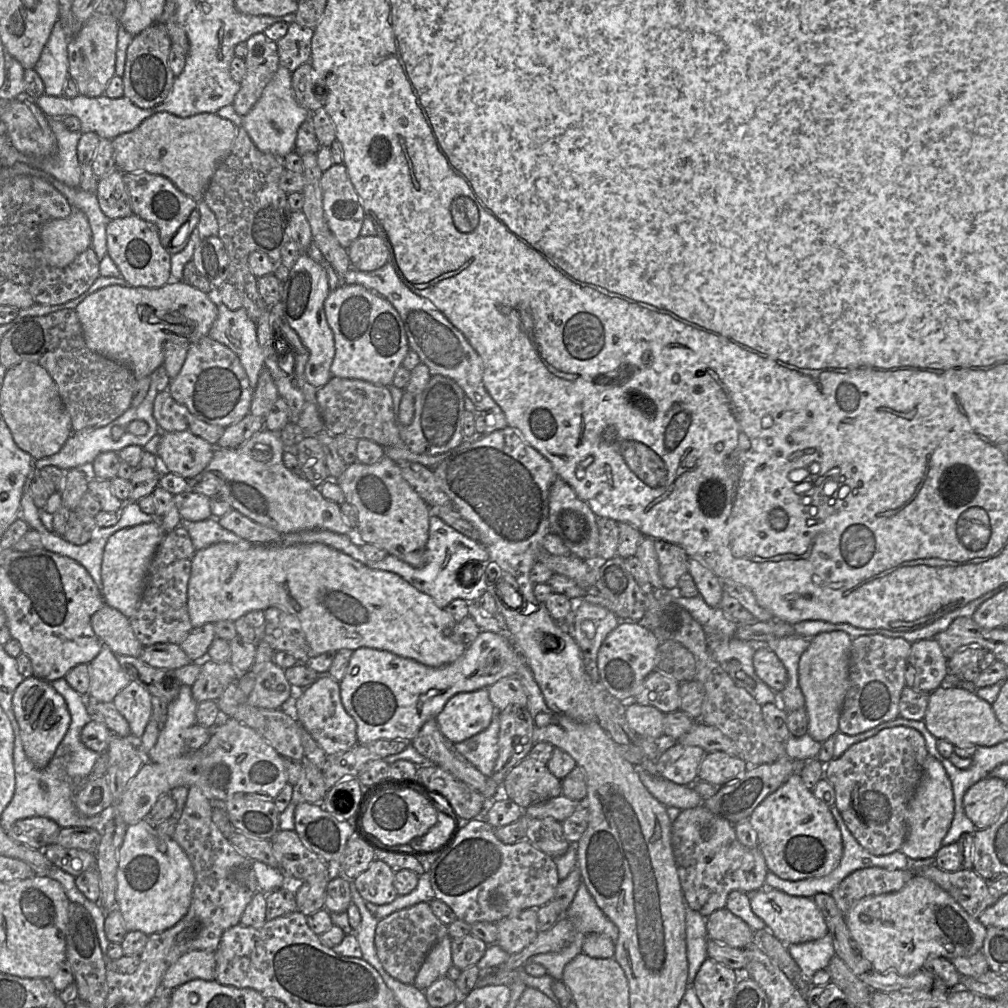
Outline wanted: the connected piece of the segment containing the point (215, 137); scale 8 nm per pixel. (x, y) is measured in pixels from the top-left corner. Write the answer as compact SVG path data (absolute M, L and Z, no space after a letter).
M158 112L131 132L111 140L115 166L122 173L147 172L164 176L183 194L199 202L218 165L230 154L237 128L216 113L181 118L168 112Z

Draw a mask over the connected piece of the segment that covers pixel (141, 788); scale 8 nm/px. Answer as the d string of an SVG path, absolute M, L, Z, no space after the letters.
M223 716L218 723L225 723L229 728L228 743L231 745L230 750L227 751L219 747L212 754L203 755L200 748L209 740L211 736L210 729L212 728L196 723L182 732L182 739L186 748L185 754L164 763L146 762L140 768L117 802L117 814L123 818L128 826L136 824L142 819L147 819L158 799L178 786L190 787L195 785L210 800L227 801L237 793L259 794L273 799L278 796L288 783L283 757L256 730L240 723L236 719Z

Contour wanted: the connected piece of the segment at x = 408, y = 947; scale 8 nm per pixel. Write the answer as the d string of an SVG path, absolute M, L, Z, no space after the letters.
M419 902L379 919L375 947L385 971L405 984L413 984L431 949L448 935L448 926L433 913L429 902Z

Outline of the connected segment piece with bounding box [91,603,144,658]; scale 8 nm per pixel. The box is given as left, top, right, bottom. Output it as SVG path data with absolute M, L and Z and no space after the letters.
M104 603L102 607L92 615L91 626L102 644L109 647L115 655L140 657L144 647L134 635L130 620L120 611Z

